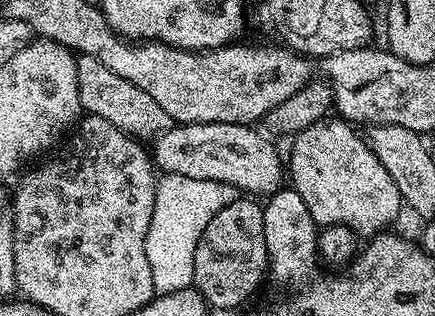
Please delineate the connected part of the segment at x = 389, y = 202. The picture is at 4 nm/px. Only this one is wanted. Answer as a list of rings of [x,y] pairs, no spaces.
[[[326,116],[293,135],[294,147],[290,150],[290,158],[288,154],[288,178],[294,181],[291,182],[293,190],[304,204],[308,204],[308,212],[319,227],[344,224],[359,235],[373,236],[389,227],[386,225],[404,210],[404,203],[396,184],[392,184],[392,176],[388,176],[388,168],[380,164],[369,141],[354,130],[357,129],[341,117]]]

